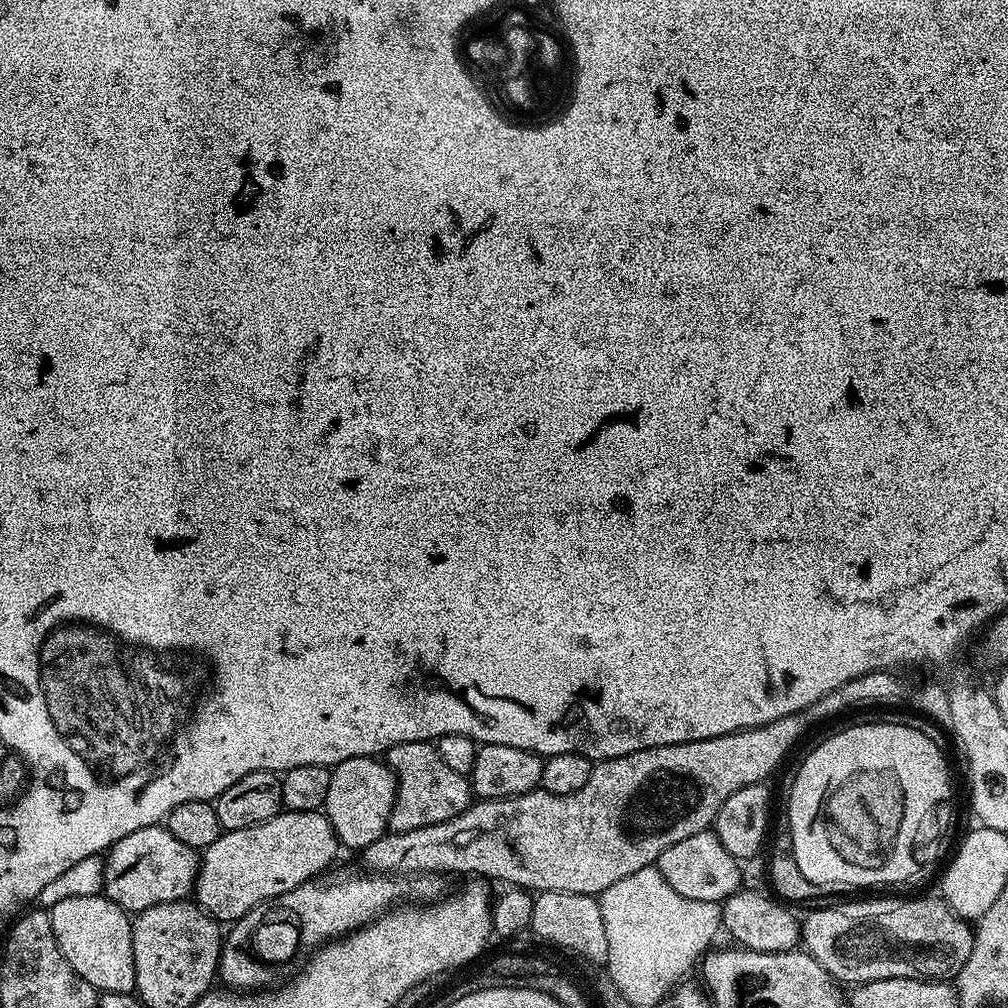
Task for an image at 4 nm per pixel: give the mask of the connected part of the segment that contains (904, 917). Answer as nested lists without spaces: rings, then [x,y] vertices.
[[[943,899],[856,900],[833,908],[816,908],[800,924],[800,938],[808,955],[841,985],[859,986],[872,980],[955,978],[974,943],[974,928],[957,916]]]

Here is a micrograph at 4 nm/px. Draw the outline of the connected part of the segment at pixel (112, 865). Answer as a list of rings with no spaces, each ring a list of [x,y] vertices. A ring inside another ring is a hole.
[[[151,824],[134,834],[126,834],[106,853],[103,896],[129,914],[146,910],[155,904],[183,900],[193,895],[201,853],[178,842],[166,826]]]

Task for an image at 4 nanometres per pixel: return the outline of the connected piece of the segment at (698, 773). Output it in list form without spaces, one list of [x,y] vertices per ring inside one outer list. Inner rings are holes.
[[[797,714],[778,718],[774,722],[764,724],[760,728],[745,728],[742,732],[731,732],[718,738],[695,740],[685,744],[671,744],[638,750],[634,754],[626,754],[622,758],[610,758],[593,763],[592,773],[582,790],[574,790],[574,794],[550,794],[543,790],[533,790],[521,796],[511,796],[505,800],[481,800],[469,804],[468,809],[446,822],[434,822],[434,826],[422,826],[422,830],[406,830],[405,832],[388,832],[378,842],[370,842],[362,850],[364,864],[369,873],[391,874],[411,878],[417,874],[445,874],[444,872],[473,872],[473,877],[492,880],[505,880],[505,885],[515,886],[533,893],[541,892],[569,892],[570,894],[586,894],[599,897],[600,893],[614,886],[614,882],[622,882],[629,874],[634,874],[643,868],[651,868],[656,859],[666,850],[666,846],[674,846],[674,842],[682,842],[682,838],[690,838],[690,834],[698,834],[713,827],[718,810],[738,790],[751,784],[764,784],[767,776],[784,760],[784,755],[800,740],[800,735],[808,728],[807,715]]]

